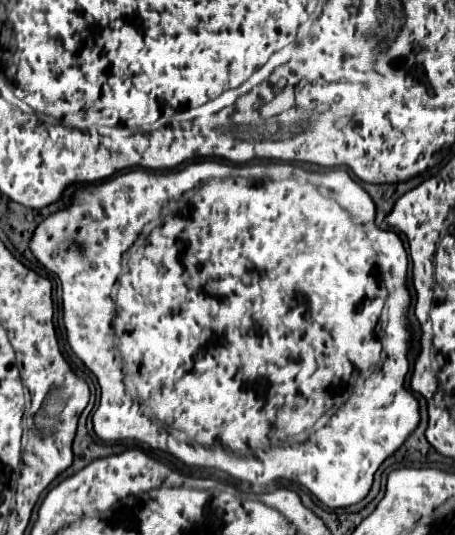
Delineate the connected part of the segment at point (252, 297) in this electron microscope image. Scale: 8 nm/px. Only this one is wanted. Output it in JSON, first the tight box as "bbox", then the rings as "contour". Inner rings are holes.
{"bbox":[30,160,420,509],"contour":[[[266,160],[236,166],[204,161],[204,163],[188,163],[184,171],[162,173],[136,167],[129,169],[128,173],[108,179],[102,185],[80,189],[74,197],[74,203],[68,209],[50,215],[38,225],[30,241],[30,249],[48,271],[58,275],[62,283],[64,327],[68,343],[100,383],[102,391],[100,407],[92,417],[96,435],[106,443],[136,439],[148,443],[151,449],[172,453],[186,465],[192,465],[194,468],[222,469],[228,475],[252,485],[268,485],[279,480],[290,481],[302,489],[306,488],[311,495],[316,495],[326,507],[332,509],[348,507],[362,501],[372,487],[374,473],[378,471],[378,467],[406,441],[406,437],[416,429],[420,421],[418,401],[404,387],[404,377],[410,369],[406,357],[408,355],[406,313],[408,313],[410,293],[404,287],[408,273],[408,259],[400,237],[396,233],[382,231],[374,225],[374,213],[376,209],[370,195],[362,189],[357,180],[350,177],[348,167],[325,168],[310,163]],[[190,189],[196,189],[192,205],[180,211],[182,217],[186,219],[186,231],[178,239],[164,239],[162,245],[148,245],[144,253],[132,255],[128,261],[129,271],[127,265],[122,265],[122,257],[134,245],[134,241],[142,233],[142,227],[158,219],[164,205],[168,205],[170,201],[178,201]],[[378,253],[386,255],[380,257],[382,277],[376,263]]]}

